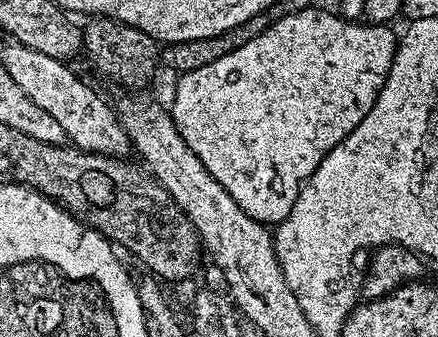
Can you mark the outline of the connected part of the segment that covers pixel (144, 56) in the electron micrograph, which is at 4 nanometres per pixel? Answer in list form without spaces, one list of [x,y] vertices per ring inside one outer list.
[[[91,17],[88,25],[82,26],[82,52],[87,53],[91,65],[103,77],[108,77],[115,85],[124,85],[124,90],[139,91],[143,84],[155,73],[155,64],[161,61],[161,49],[157,42],[145,35],[145,31],[137,31],[137,27],[129,27],[129,23],[121,23],[112,17]]]

